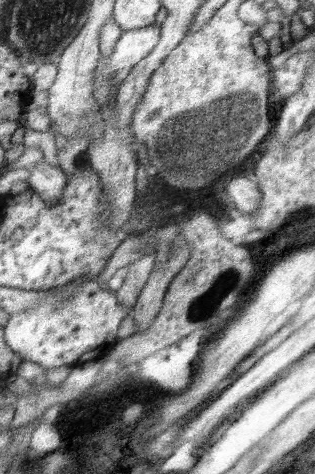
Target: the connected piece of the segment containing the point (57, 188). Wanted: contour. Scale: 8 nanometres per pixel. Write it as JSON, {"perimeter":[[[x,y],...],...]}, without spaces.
{"perimeter":[[[46,159],[30,169],[30,187],[42,193],[44,199],[58,199],[64,195],[66,185],[70,183],[70,177],[60,169],[60,165],[52,165]]]}

